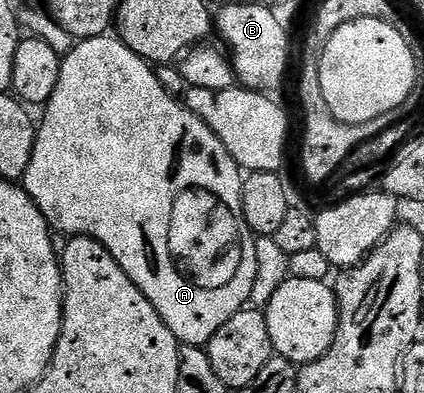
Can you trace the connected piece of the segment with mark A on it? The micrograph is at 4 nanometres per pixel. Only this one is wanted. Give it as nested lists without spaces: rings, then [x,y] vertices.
[[[112,33],[79,40],[61,58],[58,85],[54,85],[54,93],[48,98],[43,111],[44,116],[38,119],[34,153],[30,157],[22,186],[34,205],[38,205],[42,217],[46,217],[48,226],[53,232],[63,232],[69,237],[88,235],[91,239],[98,240],[112,254],[114,261],[122,265],[126,277],[130,277],[130,281],[134,281],[138,289],[142,289],[146,301],[150,301],[150,305],[158,309],[158,317],[166,321],[176,340],[181,345],[204,347],[214,337],[214,333],[218,333],[218,329],[222,329],[222,325],[226,325],[226,321],[234,317],[234,313],[249,306],[254,289],[254,273],[258,273],[258,257],[254,257],[257,236],[252,234],[250,225],[246,225],[246,217],[242,213],[242,168],[236,164],[234,157],[230,157],[226,145],[219,137],[183,101],[162,85],[157,68],[138,57],[134,49],[130,49]]]

